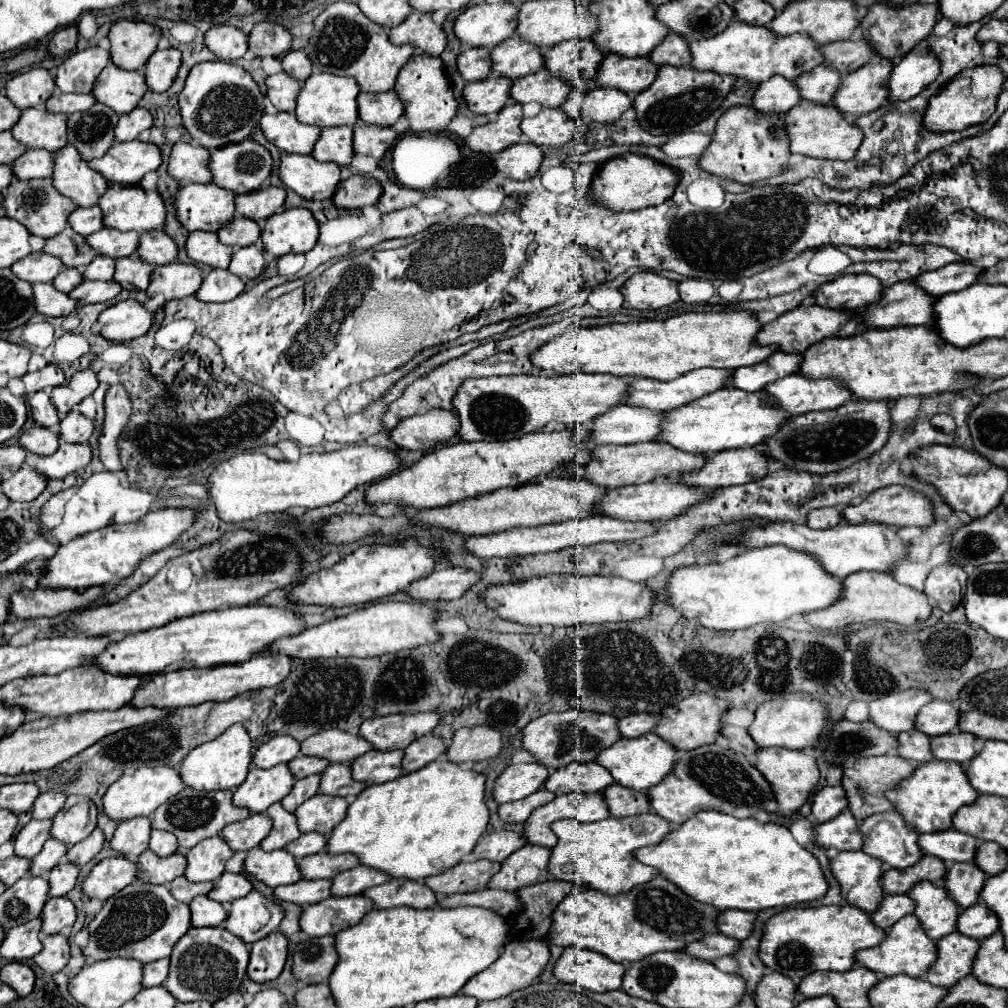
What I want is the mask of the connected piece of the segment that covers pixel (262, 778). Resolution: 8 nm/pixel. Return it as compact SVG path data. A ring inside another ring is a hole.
M284 763L270 769L252 767L244 783L234 791L232 803L250 809L250 813L264 813L272 803L282 801L290 793L294 781L296 779Z

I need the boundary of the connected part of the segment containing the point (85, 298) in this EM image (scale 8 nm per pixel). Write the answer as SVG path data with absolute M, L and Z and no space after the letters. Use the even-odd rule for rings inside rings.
M82 281L76 289L68 293L68 297L80 301L82 305L88 305L88 303L104 303L116 297L120 291L122 287L116 281Z

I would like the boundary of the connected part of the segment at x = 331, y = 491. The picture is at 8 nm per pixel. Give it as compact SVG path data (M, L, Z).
M350 445L332 453L310 453L298 461L274 461L262 453L242 453L222 461L206 481L218 517L228 523L254 519L286 509L314 509L340 501L360 485L380 481L398 471L402 459L394 449L376 445Z

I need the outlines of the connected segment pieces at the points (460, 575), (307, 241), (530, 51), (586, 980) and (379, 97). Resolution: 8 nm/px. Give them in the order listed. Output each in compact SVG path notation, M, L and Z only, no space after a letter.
M464 567L436 569L432 575L414 581L408 589L412 599L418 601L450 601L462 597L474 583L480 581L480 573Z
M286 209L266 219L260 239L264 253L274 257L306 253L316 245L318 223L308 209Z
M508 37L498 43L490 51L490 61L494 77L508 77L512 81L516 77L536 73L544 65L542 49L520 41L520 37Z
M566 947L560 959L554 963L552 973L558 981L570 981L584 989L604 993L620 987L624 965L614 963L596 951Z
M390 89L386 93L360 93L358 95L358 121L364 125L392 127L404 107L398 95Z

